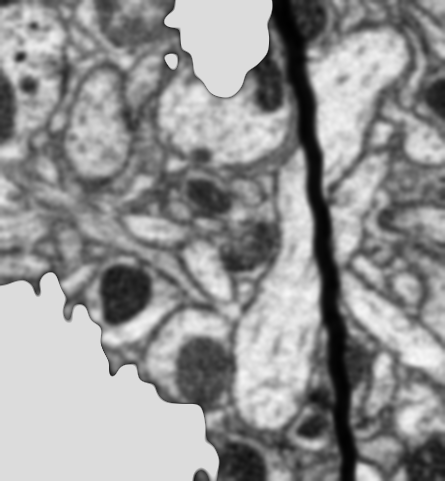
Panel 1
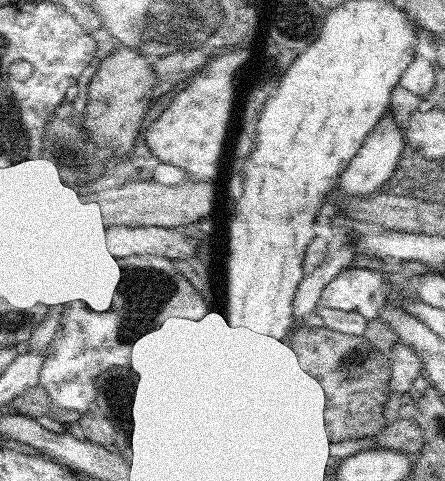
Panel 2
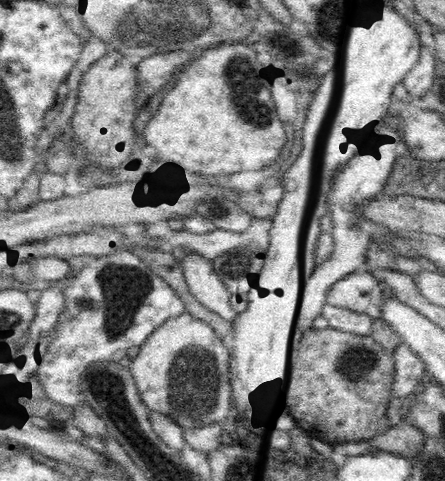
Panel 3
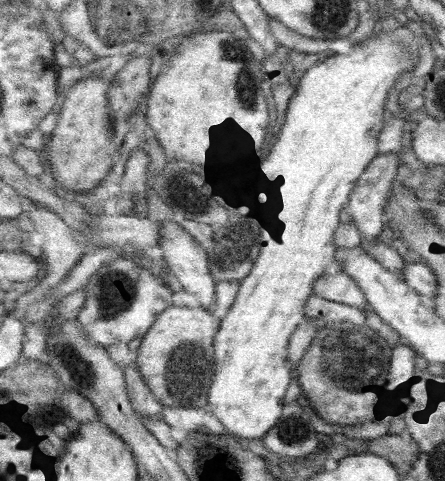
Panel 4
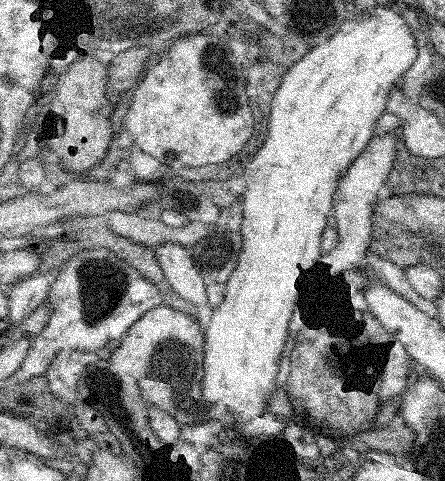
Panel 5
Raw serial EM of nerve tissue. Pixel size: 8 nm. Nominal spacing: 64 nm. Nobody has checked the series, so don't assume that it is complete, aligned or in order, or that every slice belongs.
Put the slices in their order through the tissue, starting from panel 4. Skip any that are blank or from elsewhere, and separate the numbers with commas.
4, 1, 5, 3, 2

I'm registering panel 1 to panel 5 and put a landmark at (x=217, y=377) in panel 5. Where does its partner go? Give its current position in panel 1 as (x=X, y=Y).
(x=248, y=378)

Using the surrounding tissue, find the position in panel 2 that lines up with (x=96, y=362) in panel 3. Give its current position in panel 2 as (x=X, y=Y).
(x=107, y=363)

